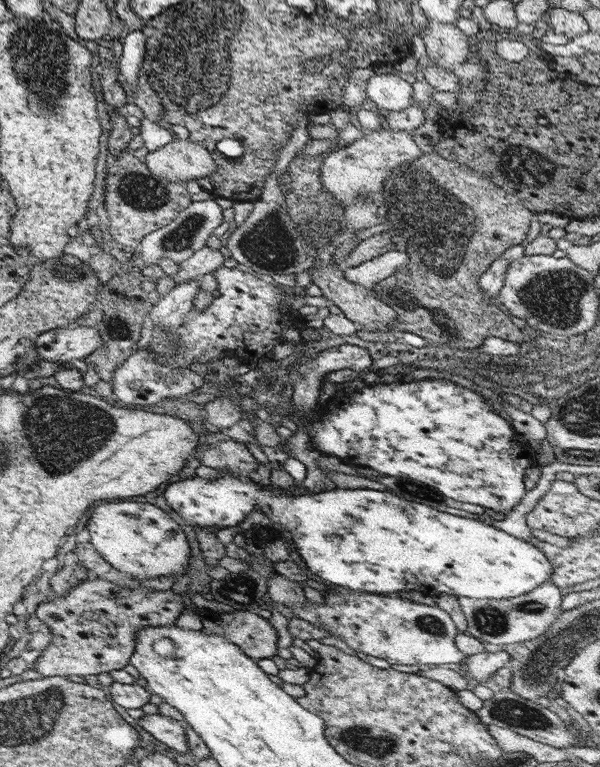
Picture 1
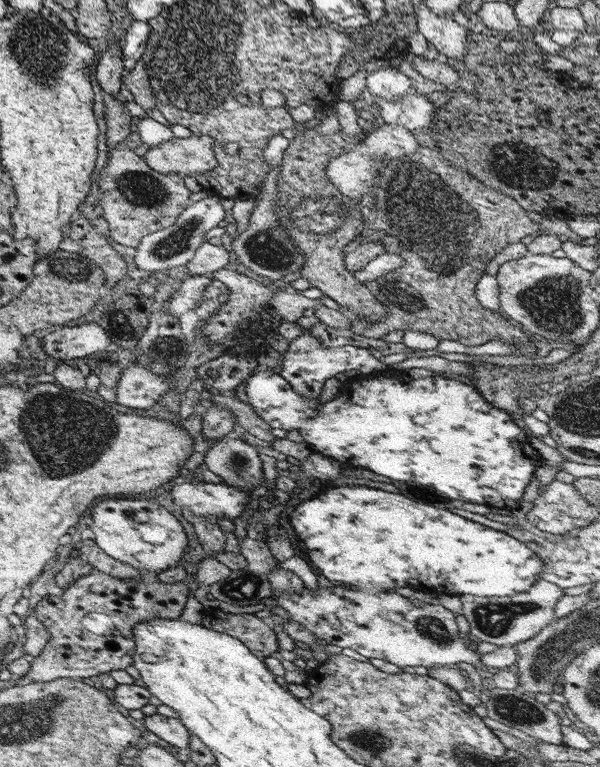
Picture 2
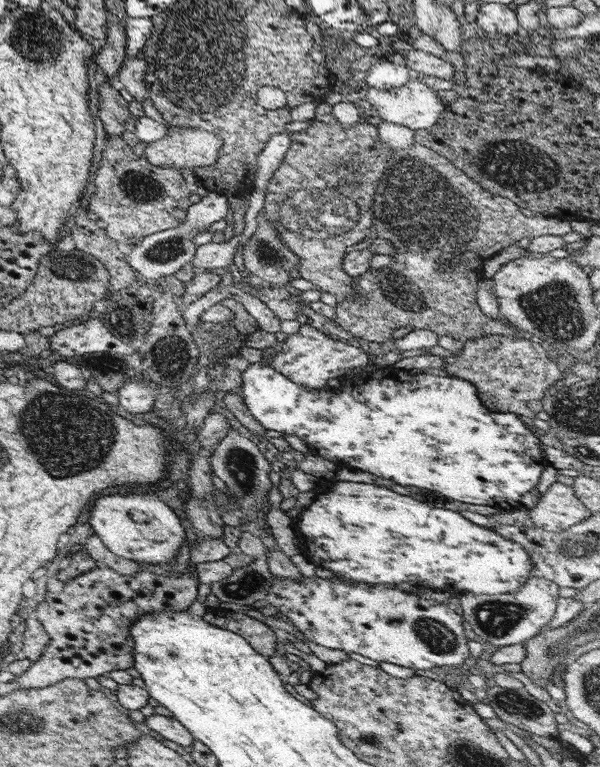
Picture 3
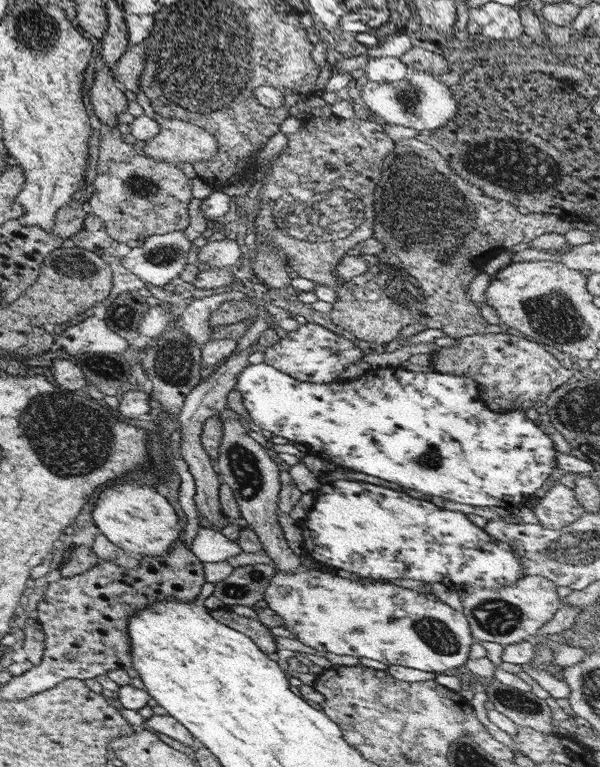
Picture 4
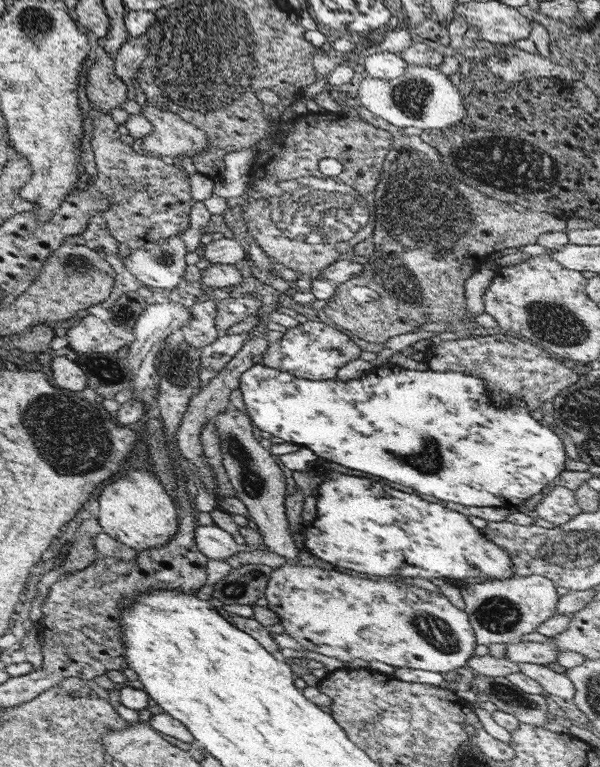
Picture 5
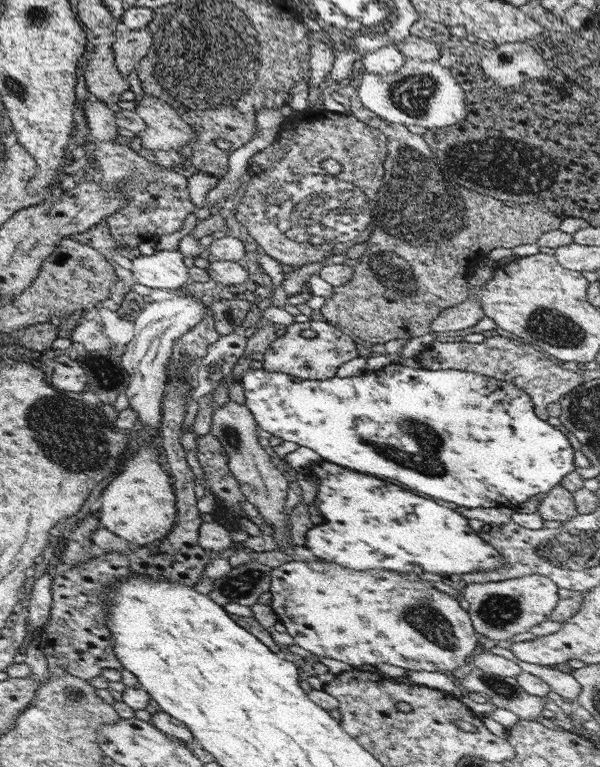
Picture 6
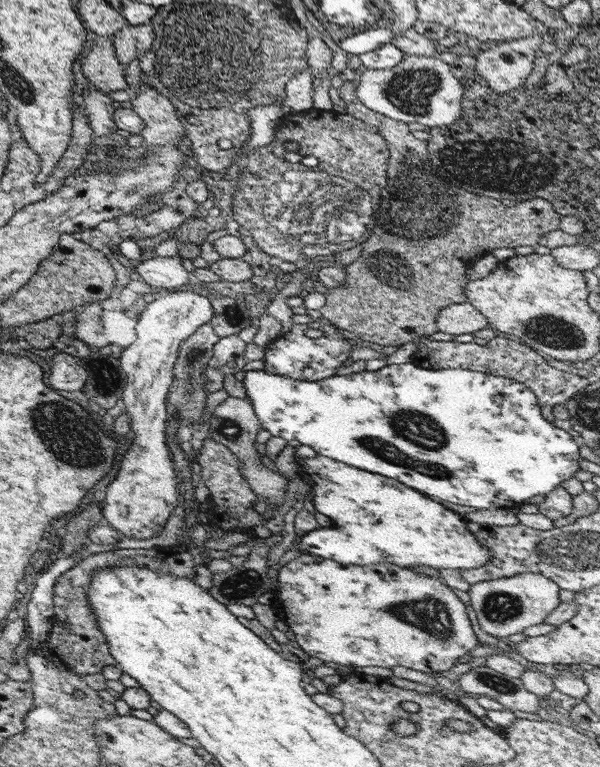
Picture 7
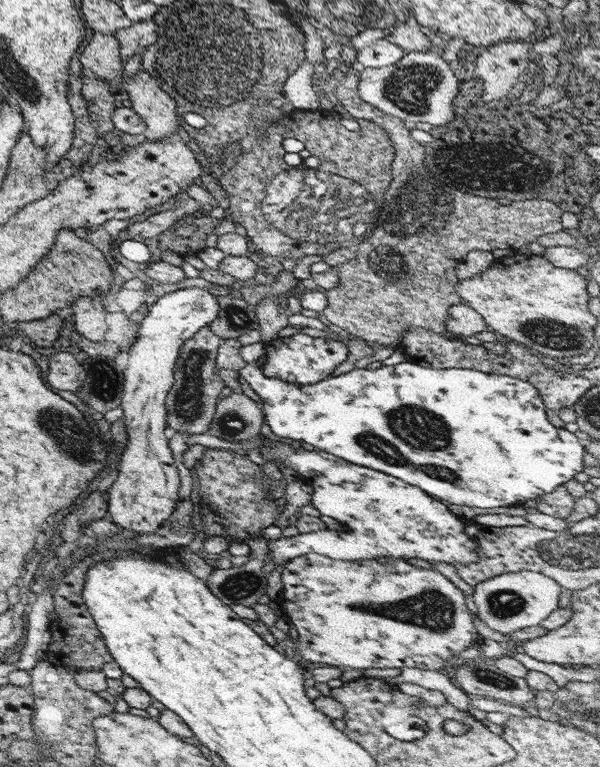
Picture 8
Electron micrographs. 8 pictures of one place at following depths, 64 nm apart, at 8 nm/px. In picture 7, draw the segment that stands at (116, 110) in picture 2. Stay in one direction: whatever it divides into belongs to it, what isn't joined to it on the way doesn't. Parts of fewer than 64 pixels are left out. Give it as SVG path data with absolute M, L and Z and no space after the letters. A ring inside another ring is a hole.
M105 38L96 41L81 61L85 79L91 81L99 91L107 94L110 90L128 90L124 69L117 61L113 41Z

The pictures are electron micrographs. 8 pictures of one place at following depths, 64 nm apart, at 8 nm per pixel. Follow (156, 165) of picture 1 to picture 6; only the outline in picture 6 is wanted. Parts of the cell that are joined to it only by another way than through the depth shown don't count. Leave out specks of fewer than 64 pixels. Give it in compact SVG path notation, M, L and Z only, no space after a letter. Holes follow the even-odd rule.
M143 93L136 102L135 111L145 122L145 129L138 134L141 148L145 150L181 150L184 144L192 146L197 132L185 124L165 101Z

